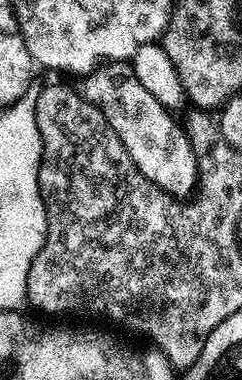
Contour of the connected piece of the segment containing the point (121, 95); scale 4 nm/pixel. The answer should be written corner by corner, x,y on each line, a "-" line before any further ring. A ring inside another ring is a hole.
108,63
90,72
85,82
85,99
94,103
103,117
107,117
107,125
115,129
119,141
123,141
139,173
143,173
147,181
159,185
159,189
163,189
174,199
188,200
188,195
192,191
194,194
199,183
198,152
191,145
188,130
173,120
174,112
155,101
151,93
147,93
130,64

